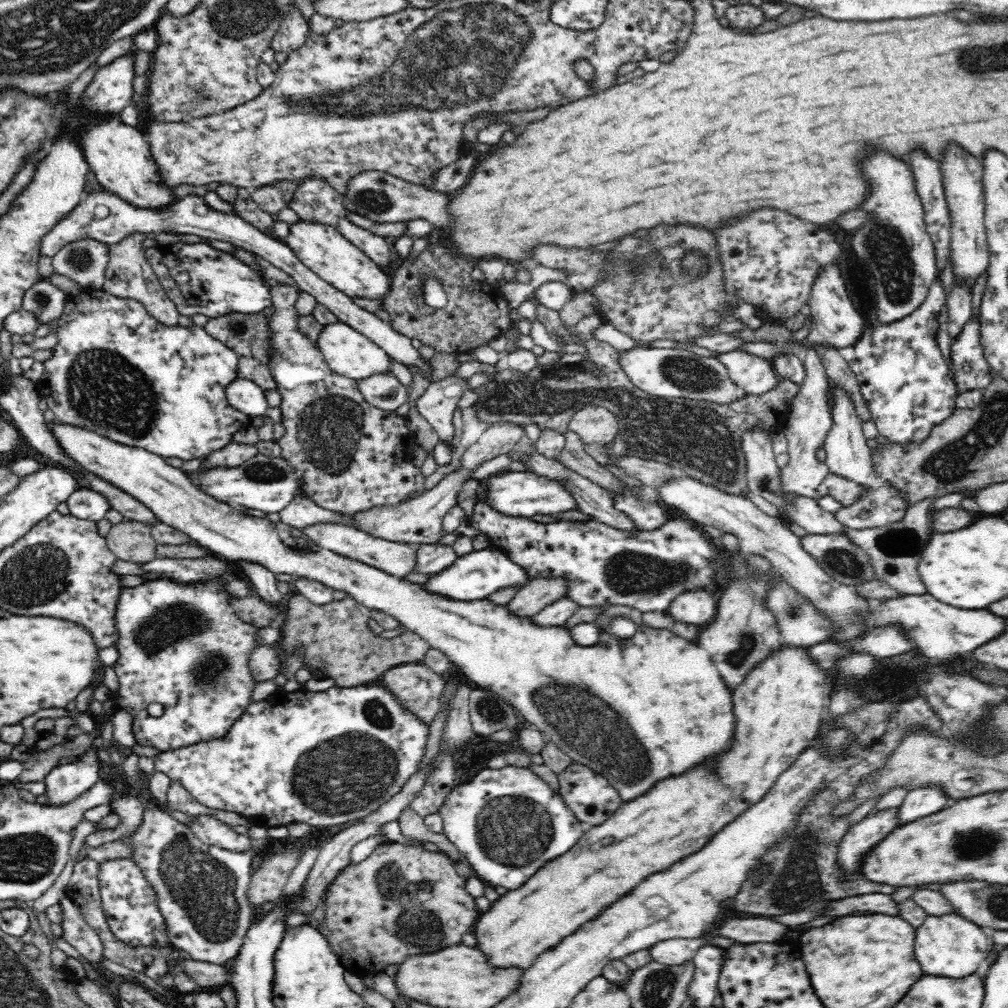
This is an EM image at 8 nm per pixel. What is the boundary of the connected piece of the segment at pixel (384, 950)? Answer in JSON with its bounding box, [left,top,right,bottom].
[317,841,482,978]

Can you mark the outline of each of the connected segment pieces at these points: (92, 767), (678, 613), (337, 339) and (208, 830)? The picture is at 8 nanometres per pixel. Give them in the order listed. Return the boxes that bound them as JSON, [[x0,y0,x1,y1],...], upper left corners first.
[[43,747,101,806],[667,589,717,626],[316,321,390,381],[190,816,254,852]]

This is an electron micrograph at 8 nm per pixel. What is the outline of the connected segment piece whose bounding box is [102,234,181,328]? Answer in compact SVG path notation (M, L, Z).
M132 234L109 251L109 262L102 289L117 297L130 297L142 302L148 313L158 322L174 328L174 326L179 326L178 320L180 320L181 315L175 304L168 298L166 291L162 288L151 269L150 263L144 256L143 250L145 248L142 246L144 238L146 238L144 234Z

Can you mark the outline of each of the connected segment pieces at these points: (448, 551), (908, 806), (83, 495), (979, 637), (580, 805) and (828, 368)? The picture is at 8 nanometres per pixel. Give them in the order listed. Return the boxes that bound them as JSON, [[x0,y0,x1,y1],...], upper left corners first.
[[412,545,456,577],[900,786,958,822],[67,486,112,524],[864,593,1006,661],[557,762,621,827],[814,345,871,420]]

